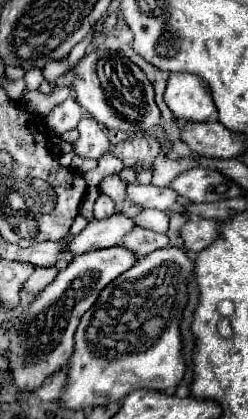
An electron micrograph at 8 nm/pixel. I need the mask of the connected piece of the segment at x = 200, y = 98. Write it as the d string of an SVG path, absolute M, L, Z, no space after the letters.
M175 72L169 76L165 102L175 118L185 118L189 122L205 122L217 112L209 86L189 72Z

